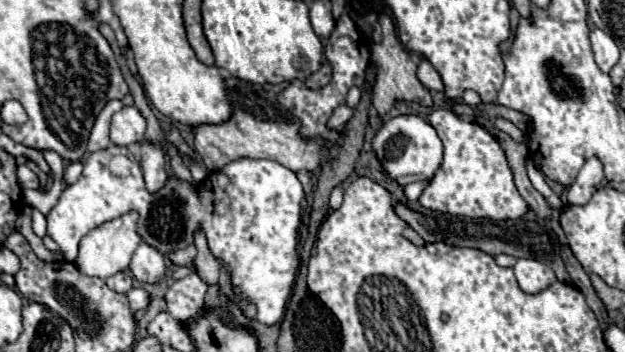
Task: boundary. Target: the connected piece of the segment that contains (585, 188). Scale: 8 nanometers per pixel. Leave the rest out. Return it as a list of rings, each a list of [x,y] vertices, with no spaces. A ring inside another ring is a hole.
[[[590,157],[590,161],[586,161],[586,165],[580,169],[574,185],[568,191],[568,203],[572,205],[588,203],[592,193],[602,185],[606,185],[602,163],[598,161],[598,157]]]

